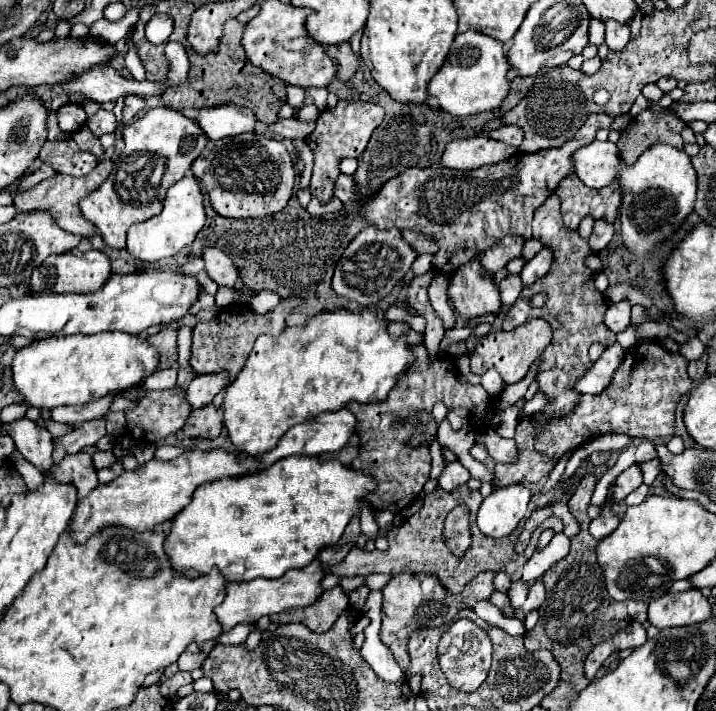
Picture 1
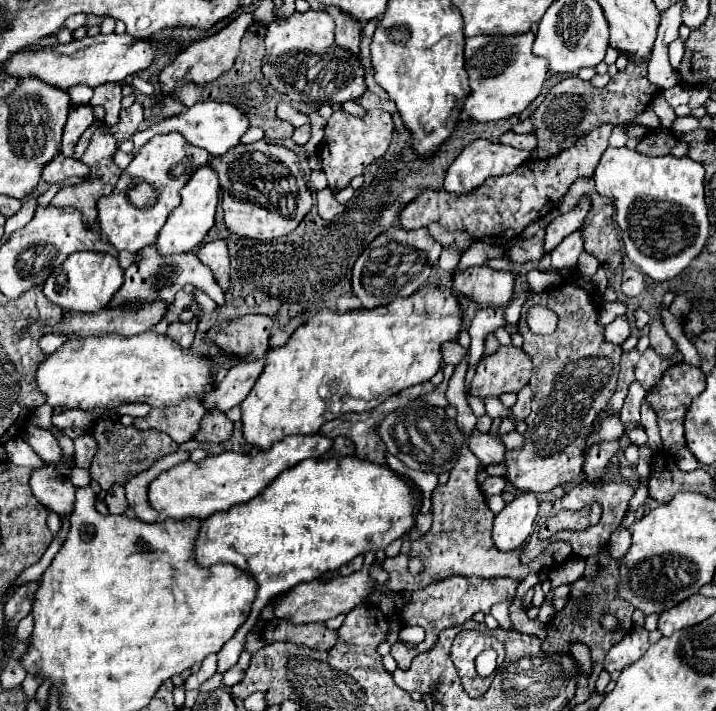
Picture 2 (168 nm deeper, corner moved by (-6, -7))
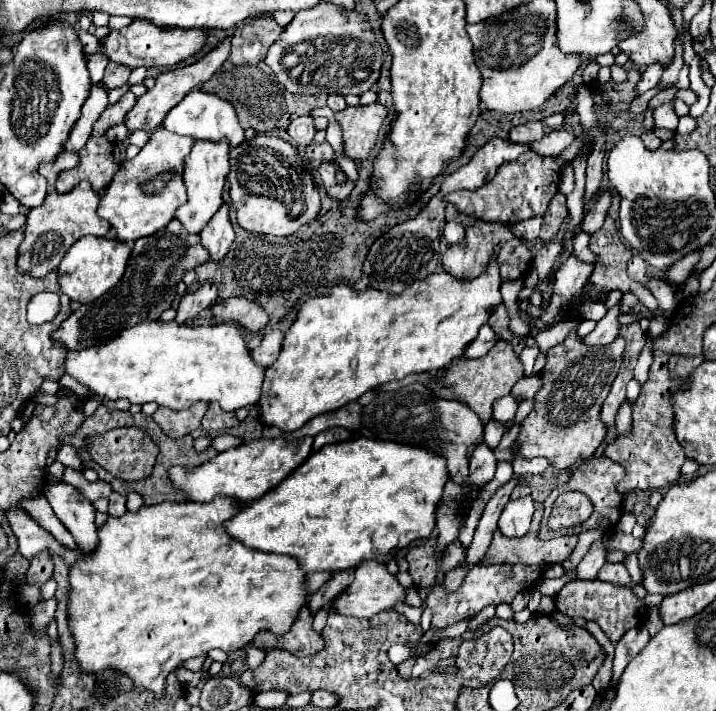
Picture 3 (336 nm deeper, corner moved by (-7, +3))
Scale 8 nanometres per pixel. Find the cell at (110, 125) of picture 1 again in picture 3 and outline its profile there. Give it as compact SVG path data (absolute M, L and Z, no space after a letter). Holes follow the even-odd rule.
M108 65L106 67L106 75L102 79L102 83L108 87L108 89L116 89L116 87L122 87L128 83L128 77L130 77L130 71L126 65Z

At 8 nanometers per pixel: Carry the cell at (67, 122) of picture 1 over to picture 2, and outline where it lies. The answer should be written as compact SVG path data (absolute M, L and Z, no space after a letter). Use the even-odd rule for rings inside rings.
M79 105L79 107L73 107L69 111L69 117L67 117L67 123L63 129L63 143L61 143L61 153L65 157L73 155L73 145L77 143L81 133L87 127L91 127L93 123L95 123L95 117L93 117L91 105Z

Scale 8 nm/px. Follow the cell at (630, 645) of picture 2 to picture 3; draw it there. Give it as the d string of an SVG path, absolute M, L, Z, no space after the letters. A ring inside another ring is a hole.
M638 625L636 629L630 629L622 635L622 639L616 643L616 655L612 663L612 683L616 685L626 669L626 665L646 647L650 641L648 629L644 625Z

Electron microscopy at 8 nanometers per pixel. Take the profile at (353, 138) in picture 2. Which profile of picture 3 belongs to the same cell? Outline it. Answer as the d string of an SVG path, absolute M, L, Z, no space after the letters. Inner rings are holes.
M380 103L372 105L348 105L344 111L336 113L344 133L344 153L354 161L364 161L370 157L380 125L384 123L388 109Z

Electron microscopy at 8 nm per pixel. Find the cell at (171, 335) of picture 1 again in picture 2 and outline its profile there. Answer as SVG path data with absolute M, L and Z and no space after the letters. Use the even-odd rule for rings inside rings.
M175 321L169 325L167 329L167 337L171 337L175 343L179 343L181 349L189 349L191 343L193 343L193 335L195 335L195 329L197 329L197 321L193 323L181 323L181 321Z

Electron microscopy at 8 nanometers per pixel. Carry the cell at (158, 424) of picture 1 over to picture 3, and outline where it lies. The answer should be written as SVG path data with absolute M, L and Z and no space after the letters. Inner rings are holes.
M204 401L192 405L190 409L184 409L184 411L172 411L166 407L158 407L158 411L152 415L152 419L160 425L160 429L166 435L178 439L200 427L200 419L206 413L206 409L208 409L208 403L204 403Z

